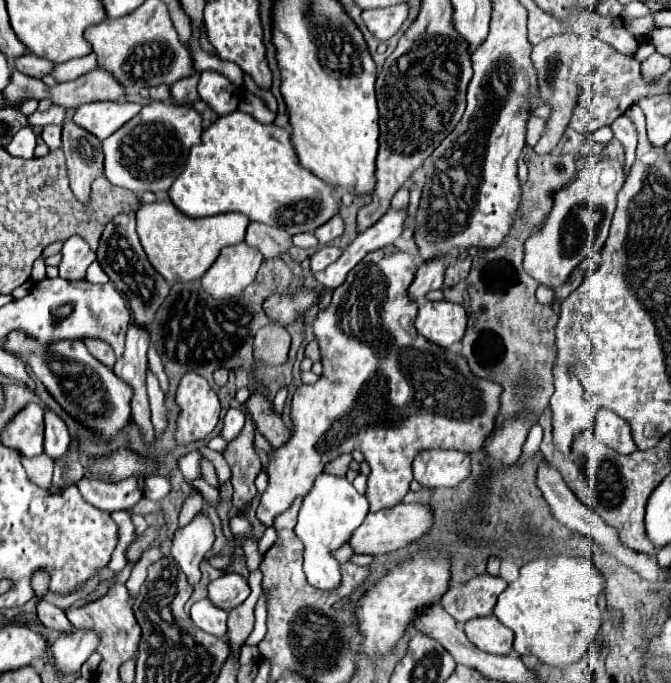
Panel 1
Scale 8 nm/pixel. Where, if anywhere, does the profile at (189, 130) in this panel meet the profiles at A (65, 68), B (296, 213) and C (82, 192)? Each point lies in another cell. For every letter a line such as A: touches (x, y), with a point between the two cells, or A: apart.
A: apart
B: touches (185, 161)
C: touches (103, 158)

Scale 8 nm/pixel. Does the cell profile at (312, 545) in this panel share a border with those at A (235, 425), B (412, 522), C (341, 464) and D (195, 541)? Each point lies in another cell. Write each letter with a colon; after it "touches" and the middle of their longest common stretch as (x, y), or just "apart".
A: apart
B: touches (357, 527)
C: touches (333, 474)
D: apart

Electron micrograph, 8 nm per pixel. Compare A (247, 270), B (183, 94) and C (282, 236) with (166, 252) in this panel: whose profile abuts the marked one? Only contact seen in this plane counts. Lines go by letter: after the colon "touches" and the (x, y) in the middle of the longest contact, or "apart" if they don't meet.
A: touches (218, 257)
B: apart
C: touches (246, 230)

